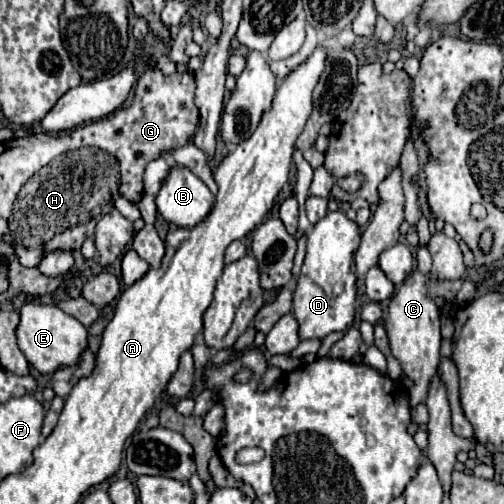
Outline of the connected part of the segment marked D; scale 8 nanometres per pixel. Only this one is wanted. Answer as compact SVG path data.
M342 210L328 212L306 236L306 258L294 290L294 314L300 322L300 338L324 338L330 332L348 330L354 320L356 268L354 252L360 246L360 228Z

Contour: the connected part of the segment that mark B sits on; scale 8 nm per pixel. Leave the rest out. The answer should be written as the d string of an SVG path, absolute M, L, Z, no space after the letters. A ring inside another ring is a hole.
M172 166L160 192L156 194L158 212L174 226L196 226L208 216L214 194L188 168Z

